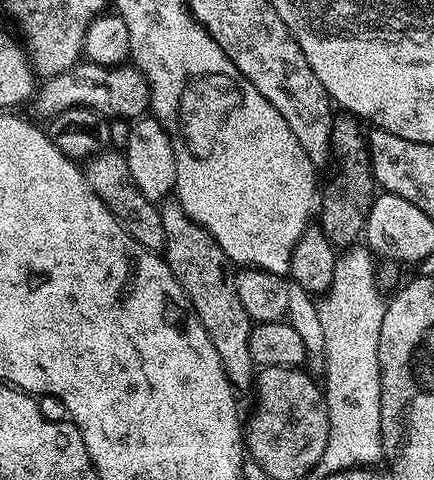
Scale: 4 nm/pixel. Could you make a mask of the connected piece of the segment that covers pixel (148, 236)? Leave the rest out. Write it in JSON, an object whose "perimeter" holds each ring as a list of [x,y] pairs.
{"perimeter":[[[105,148],[101,153],[86,159],[82,171],[89,188],[97,192],[101,204],[105,204],[109,212],[113,212],[121,228],[125,228],[125,232],[133,236],[133,240],[137,240],[137,244],[141,244],[146,250],[162,251],[165,244],[165,228],[161,228],[159,206],[147,199],[135,186],[125,154],[115,148]]]}

